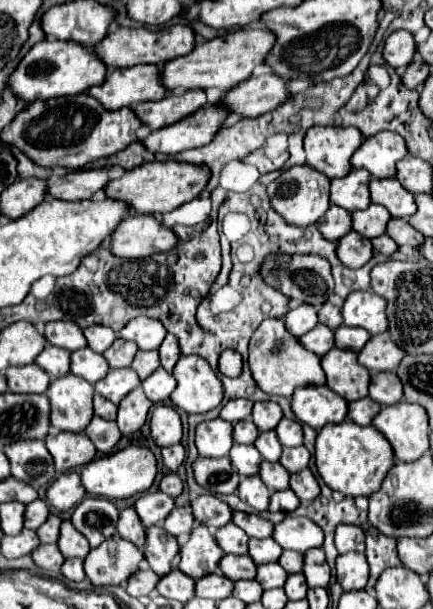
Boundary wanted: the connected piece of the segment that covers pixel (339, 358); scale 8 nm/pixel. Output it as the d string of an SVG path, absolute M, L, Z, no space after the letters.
M330 349L322 357L322 369L326 373L326 385L342 395L348 403L368 395L370 373L356 359L350 349Z

